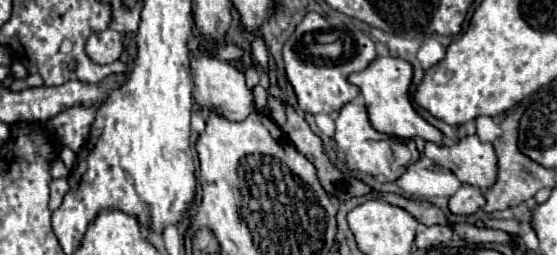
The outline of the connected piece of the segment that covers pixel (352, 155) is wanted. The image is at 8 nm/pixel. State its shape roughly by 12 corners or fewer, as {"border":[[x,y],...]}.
{"border":[[361,101],[343,105],[333,141],[347,167],[397,181],[393,139]]}

